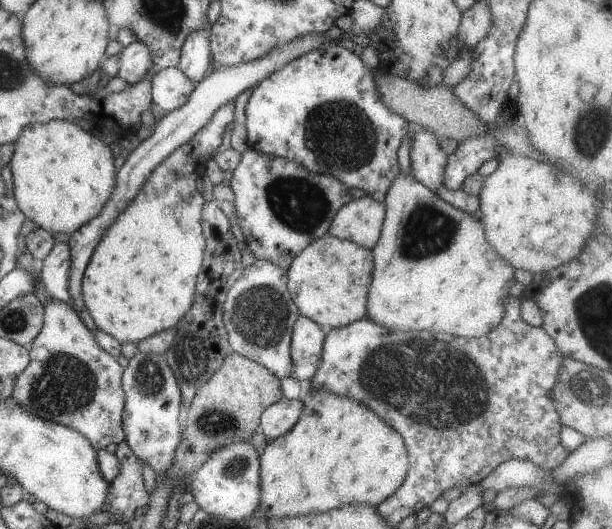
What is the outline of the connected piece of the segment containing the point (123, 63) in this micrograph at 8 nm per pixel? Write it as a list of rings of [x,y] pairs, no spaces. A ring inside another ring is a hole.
[[[137,40],[123,46],[117,57],[119,61],[115,76],[128,84],[134,84],[139,80],[143,80],[148,75],[148,70],[152,67],[148,47],[143,41]]]

